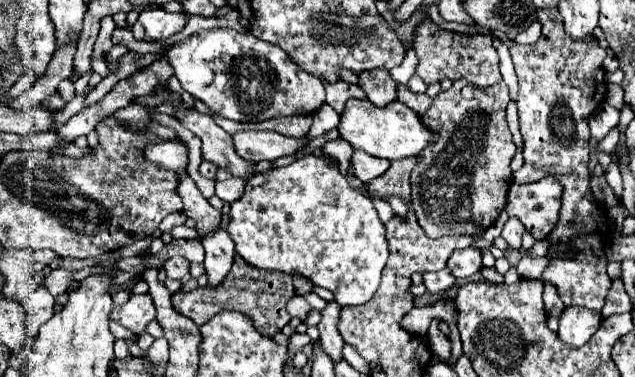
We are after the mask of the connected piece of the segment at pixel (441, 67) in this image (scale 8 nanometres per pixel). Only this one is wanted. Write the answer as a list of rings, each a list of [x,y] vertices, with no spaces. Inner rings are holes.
[[[426,21],[416,29],[414,49],[420,61],[416,73],[424,79],[426,85],[438,83],[446,77],[452,81],[462,77],[466,81],[472,81],[478,87],[490,87],[502,81],[502,75],[498,71],[498,53],[492,47],[492,37],[488,35],[472,35],[472,37],[458,35],[458,33],[442,31],[432,21]]]

